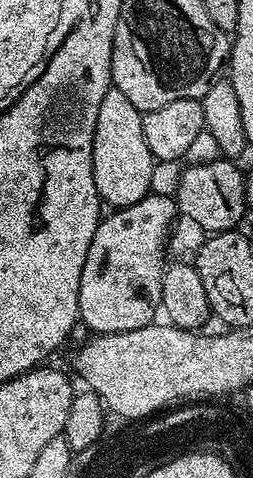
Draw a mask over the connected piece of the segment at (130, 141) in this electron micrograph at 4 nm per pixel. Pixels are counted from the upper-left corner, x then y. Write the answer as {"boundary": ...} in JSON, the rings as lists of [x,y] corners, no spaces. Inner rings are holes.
{"boundary":[[[112,85],[105,93],[101,101],[101,106],[97,109],[97,125],[93,133],[93,181],[97,185],[97,193],[104,204],[108,203],[108,208],[118,209],[137,205],[137,201],[147,199],[152,194],[151,182],[153,181],[153,169],[157,160],[153,153],[149,153],[149,144],[145,141],[145,132],[141,130],[143,112],[125,97]]]}

